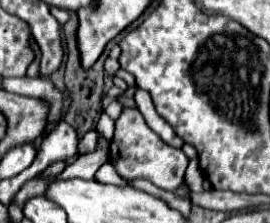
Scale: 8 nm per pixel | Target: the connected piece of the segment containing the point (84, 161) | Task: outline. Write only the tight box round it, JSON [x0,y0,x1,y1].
[57,134,109,178]

